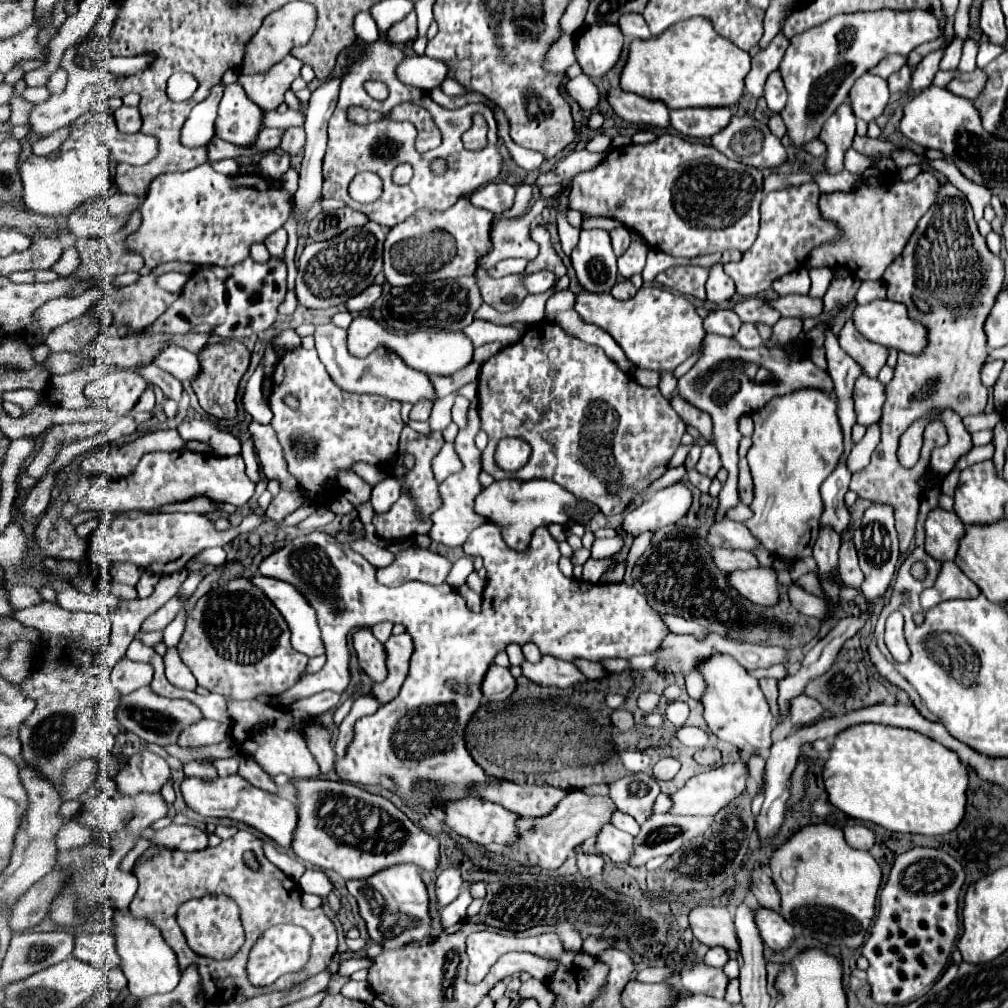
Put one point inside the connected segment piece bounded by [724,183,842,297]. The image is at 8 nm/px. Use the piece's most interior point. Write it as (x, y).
(791, 226)

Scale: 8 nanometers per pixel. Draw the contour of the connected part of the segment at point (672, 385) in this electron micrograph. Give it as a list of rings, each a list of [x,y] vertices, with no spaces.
[[[662,373],[662,381],[660,381],[660,393],[662,393],[666,399],[672,399],[674,389],[676,389],[676,377],[674,377],[672,373]]]

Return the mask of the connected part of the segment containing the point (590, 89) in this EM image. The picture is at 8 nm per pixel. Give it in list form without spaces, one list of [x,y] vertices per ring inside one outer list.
[[[584,73],[566,83],[566,93],[572,99],[576,99],[580,103],[580,107],[586,109],[586,111],[594,111],[598,107],[600,99],[602,99],[600,89]]]

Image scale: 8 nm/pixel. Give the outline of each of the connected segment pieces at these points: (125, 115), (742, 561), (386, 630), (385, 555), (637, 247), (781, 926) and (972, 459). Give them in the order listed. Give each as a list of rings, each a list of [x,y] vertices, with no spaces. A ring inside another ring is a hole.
[[[122,105],[120,109],[114,111],[114,115],[116,115],[116,125],[118,125],[120,131],[124,131],[124,133],[136,133],[136,131],[140,131],[142,117],[140,117],[138,107]]]
[[[714,547],[712,557],[718,565],[720,571],[734,571],[734,569],[752,569],[758,567],[758,559],[750,551],[740,551],[740,549],[726,549],[726,547]]]
[[[378,623],[378,625],[374,625],[372,627],[372,633],[374,633],[374,637],[380,641],[380,643],[386,643],[388,641],[388,637],[390,637],[390,633],[392,633],[392,623]]]
[[[352,541],[352,549],[356,549],[364,559],[368,559],[374,567],[384,567],[394,561],[394,555],[386,549],[384,543],[370,543],[370,541]]]
[[[634,241],[624,253],[624,257],[618,259],[618,273],[624,279],[630,279],[634,273],[642,273],[646,265],[646,255],[648,255],[648,247],[644,247],[640,241]]]
[[[760,909],[760,913],[756,915],[756,923],[760,925],[764,945],[768,945],[772,951],[788,949],[796,939],[794,927],[772,909]]]
[[[988,443],[988,445],[982,445],[982,447],[974,447],[968,455],[964,455],[964,457],[958,461],[956,469],[966,469],[968,465],[972,465],[972,463],[976,463],[976,461],[986,461],[986,459],[990,459],[992,455],[994,455],[994,443]]]

